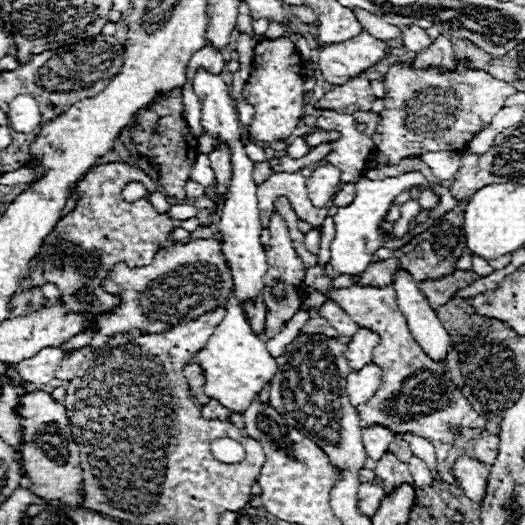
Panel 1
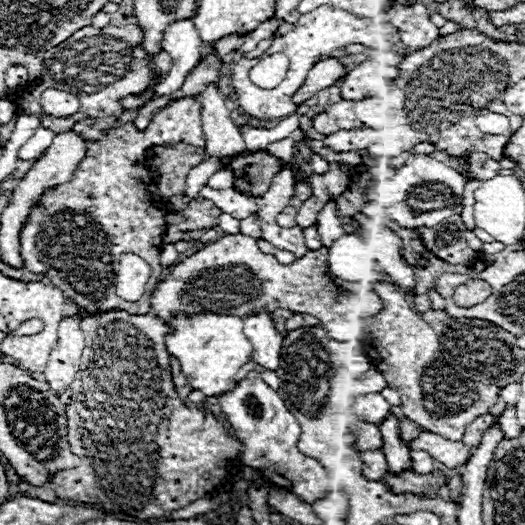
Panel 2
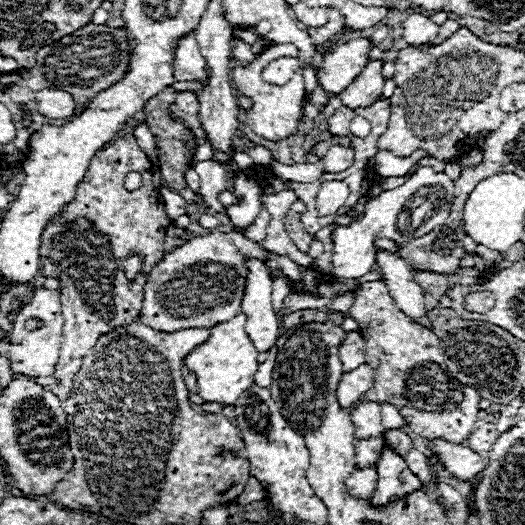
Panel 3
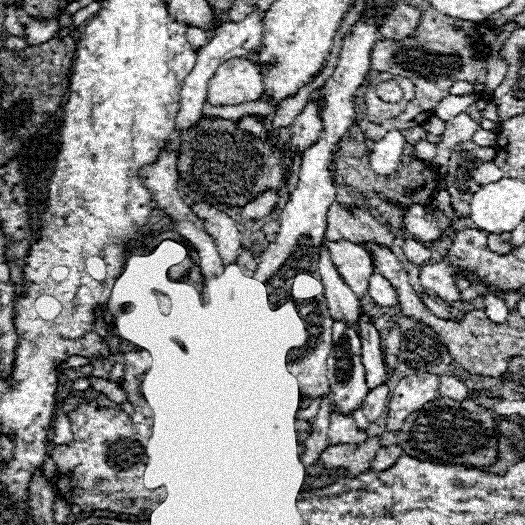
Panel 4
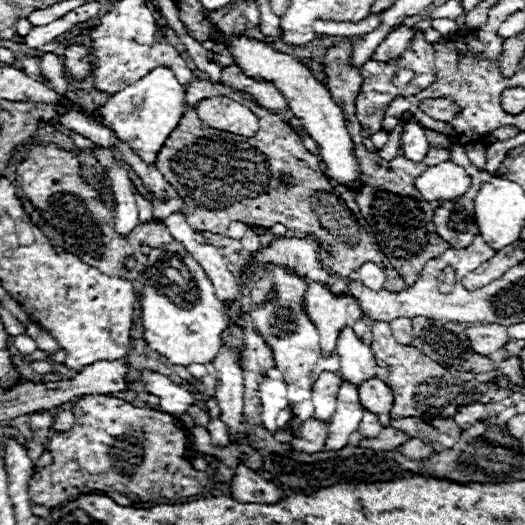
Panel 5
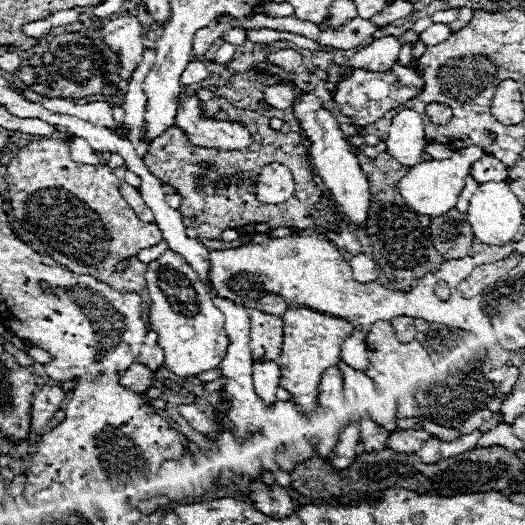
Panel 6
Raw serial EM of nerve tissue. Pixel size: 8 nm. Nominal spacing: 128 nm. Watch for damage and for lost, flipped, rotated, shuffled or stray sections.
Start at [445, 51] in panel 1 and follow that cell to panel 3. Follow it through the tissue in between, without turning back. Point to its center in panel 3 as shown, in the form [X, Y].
[448, 29]

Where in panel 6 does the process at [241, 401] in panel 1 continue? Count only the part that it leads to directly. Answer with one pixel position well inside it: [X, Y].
[191, 330]

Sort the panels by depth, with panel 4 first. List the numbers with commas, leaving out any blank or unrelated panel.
4, 5, 6, 2, 3, 1

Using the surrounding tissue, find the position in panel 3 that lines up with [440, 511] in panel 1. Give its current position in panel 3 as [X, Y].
[439, 506]

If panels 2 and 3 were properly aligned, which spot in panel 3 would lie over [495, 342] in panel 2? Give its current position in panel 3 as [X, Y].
[495, 347]

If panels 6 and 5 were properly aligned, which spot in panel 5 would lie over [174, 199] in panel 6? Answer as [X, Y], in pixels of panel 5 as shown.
[179, 197]

